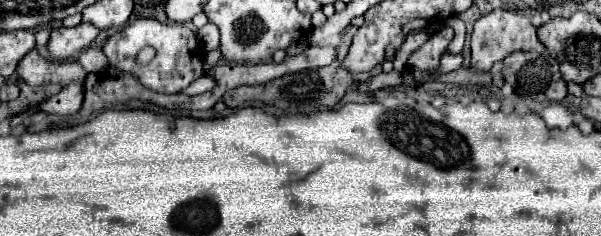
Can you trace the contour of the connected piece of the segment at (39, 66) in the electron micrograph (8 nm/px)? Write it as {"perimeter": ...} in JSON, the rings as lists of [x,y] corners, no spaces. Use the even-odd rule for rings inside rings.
{"perimeter":[[[36,50],[28,52],[20,64],[18,64],[18,76],[30,84],[30,86],[40,86],[40,84],[60,84],[68,86],[70,82],[84,84],[86,70],[78,62],[52,62],[42,58]]]}

